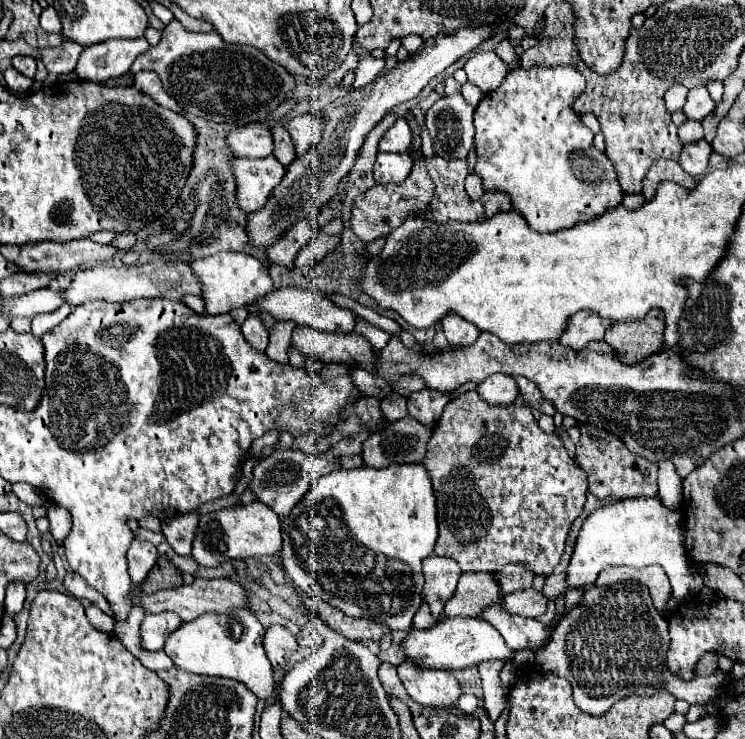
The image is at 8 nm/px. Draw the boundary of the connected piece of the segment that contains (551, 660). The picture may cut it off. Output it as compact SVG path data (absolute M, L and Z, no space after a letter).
M623 582L603 588L589 588L585 602L571 610L555 628L551 642L537 652L537 672L563 676L573 686L575 704L593 716L603 716L625 696L651 696L667 690L689 704L707 704L715 698L727 674L715 672L697 682L683 682L667 666L669 632L667 620L657 614L647 586Z

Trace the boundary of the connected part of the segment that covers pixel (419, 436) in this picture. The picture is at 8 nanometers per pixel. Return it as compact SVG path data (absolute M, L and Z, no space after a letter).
M405 416L397 422L389 422L383 430L375 432L375 436L371 434L363 442L361 456L371 468L421 462L429 438L431 428L425 428L411 416Z

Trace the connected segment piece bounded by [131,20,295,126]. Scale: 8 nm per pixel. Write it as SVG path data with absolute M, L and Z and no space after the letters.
M177 20L165 26L157 46L151 46L147 52L137 56L137 60L131 66L131 72L135 74L139 70L155 70L163 80L165 90L191 116L203 116L205 120L207 116L211 116L211 120L219 120L225 124L235 122L243 126L243 124L263 122L295 90L295 76L287 72L281 64L275 64L271 58L267 58L261 50L253 46L243 46L243 44L227 44L217 32L209 32L209 34L189 32Z

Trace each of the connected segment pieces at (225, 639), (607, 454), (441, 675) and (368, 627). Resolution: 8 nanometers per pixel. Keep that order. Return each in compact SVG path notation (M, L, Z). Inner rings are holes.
M247 610L219 616L201 616L199 620L185 622L183 628L177 628L169 636L165 654L173 660L173 666L185 672L201 676L225 676L243 682L259 700L263 700L263 704L279 704L279 682L271 674L269 660L263 652L263 636L265 628L255 618L255 614Z
M589 424L581 428L581 440L577 444L575 462L585 470L589 492L597 498L633 498L633 496L657 496L657 464L643 460L627 452L625 444Z
M405 658L397 666L397 672L407 694L417 704L431 708L445 708L445 706L453 706L461 696L459 682L447 670L417 668L413 660Z
M319 604L319 618L337 634L355 640L355 642L363 642L363 640L379 640L383 634L387 634L389 630L383 624L365 620L365 618L349 618L345 614L341 614L337 608L329 606L329 604Z

